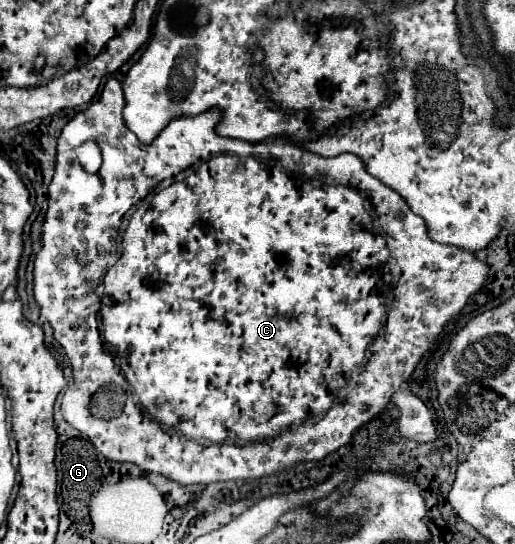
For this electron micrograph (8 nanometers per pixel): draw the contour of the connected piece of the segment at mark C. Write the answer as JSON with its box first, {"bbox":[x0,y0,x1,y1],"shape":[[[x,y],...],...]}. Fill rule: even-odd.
{"bbox":[34,78,488,486],"shape":[[[108,78],[108,82],[106,82],[106,86],[104,86],[104,94],[102,94],[102,96],[100,96],[100,100],[98,100],[98,102],[94,102],[94,104],[90,104],[90,108],[86,108],[86,110],[82,110],[82,112],[78,112],[78,114],[76,114],[76,116],[74,116],[74,118],[72,118],[72,120],[70,120],[70,122],[68,122],[68,124],[66,124],[66,126],[64,126],[64,128],[62,128],[62,134],[60,134],[60,136],[58,136],[58,148],[56,148],[56,170],[54,170],[54,178],[52,178],[52,182],[50,182],[50,186],[48,186],[48,212],[46,212],[46,218],[44,218],[44,224],[42,224],[42,248],[40,248],[40,252],[38,252],[38,254],[36,254],[36,260],[34,260],[34,300],[36,300],[36,304],[38,304],[38,306],[40,306],[40,316],[42,316],[42,318],[46,318],[46,320],[48,320],[48,322],[50,322],[50,324],[52,324],[52,328],[54,328],[54,340],[58,340],[58,342],[60,342],[60,346],[62,346],[62,348],[64,348],[64,352],[66,352],[66,356],[68,356],[68,360],[70,360],[70,364],[72,364],[72,372],[74,372],[74,382],[72,382],[72,384],[70,384],[70,386],[68,386],[68,390],[66,390],[66,392],[64,392],[64,396],[62,396],[62,416],[64,416],[64,420],[66,420],[66,422],[68,422],[68,424],[70,424],[70,426],[74,426],[74,428],[76,428],[76,430],[80,430],[80,432],[82,432],[82,434],[86,434],[86,436],[88,436],[88,438],[90,438],[90,442],[92,442],[92,444],[94,444],[94,446],[96,446],[96,450],[98,450],[98,452],[102,452],[102,454],[104,454],[104,456],[106,456],[106,458],[108,458],[108,460],[114,460],[114,462],[130,462],[130,464],[136,464],[136,466],[138,466],[138,468],[140,468],[140,470],[144,470],[144,472],[154,472],[154,474],[162,474],[162,476],[164,476],[164,478],[168,478],[168,480],[172,480],[172,482],[176,482],[176,484],[182,484],[182,486],[192,486],[192,484],[212,484],[212,482],[226,482],[226,480],[258,480],[258,478],[262,478],[262,476],[274,476],[274,474],[280,474],[280,472],[286,472],[286,470],[290,470],[290,468],[294,468],[294,466],[296,466],[296,464],[300,464],[300,462],[320,462],[320,460],[324,460],[324,458],[326,458],[326,456],[328,456],[328,454],[330,454],[330,452],[336,452],[336,450],[338,450],[338,448],[340,448],[340,446],[346,446],[346,444],[350,444],[350,440],[352,440],[352,436],[354,436],[354,432],[356,432],[356,430],[358,430],[358,428],[362,428],[362,426],[364,426],[364,424],[368,424],[368,422],[370,422],[370,420],[372,420],[372,418],[376,418],[376,416],[378,416],[378,414],[380,414],[380,412],[382,412],[382,410],[384,410],[384,408],[386,408],[386,406],[388,406],[388,404],[390,404],[390,396],[392,396],[392,394],[394,394],[394,392],[396,392],[396,390],[398,390],[398,388],[400,388],[400,386],[402,386],[402,384],[406,384],[406,382],[408,382],[408,378],[410,378],[410,376],[412,376],[412,372],[414,372],[414,370],[416,370],[416,366],[418,366],[418,362],[420,362],[420,360],[422,360],[422,356],[424,356],[424,354],[426,354],[426,352],[428,352],[428,350],[430,350],[430,348],[432,348],[432,346],[434,346],[434,342],[436,342],[436,340],[438,340],[438,338],[440,338],[440,334],[442,334],[442,330],[444,330],[444,326],[446,326],[446,324],[448,324],[448,322],[450,322],[450,320],[454,320],[454,318],[456,318],[456,316],[458,316],[458,314],[460,314],[460,312],[462,312],[462,308],[464,308],[464,306],[466,306],[466,302],[468,302],[468,298],[470,298],[470,296],[472,296],[472,294],[476,294],[476,292],[480,292],[480,290],[482,290],[482,288],[484,288],[484,284],[486,284],[486,280],[488,280],[488,266],[486,266],[486,264],[484,264],[484,262],[480,262],[480,260],[478,260],[478,258],[476,258],[476,256],[474,256],[474,254],[472,254],[472,252],[470,252],[470,250],[464,250],[464,248],[458,248],[458,246],[448,246],[448,244],[438,244],[438,242],[434,242],[434,240],[432,240],[432,238],[430,238],[430,236],[428,236],[428,230],[426,230],[426,226],[424,226],[424,220],[422,220],[422,218],[420,218],[420,216],[416,216],[416,214],[414,214],[414,212],[412,212],[412,210],[410,210],[410,206],[408,206],[408,204],[406,204],[406,202],[404,202],[404,198],[402,198],[402,196],[400,196],[400,194],[398,194],[398,192],[394,192],[394,190],[392,190],[392,188],[388,188],[388,186],[386,186],[386,184],[384,184],[384,182],[380,182],[380,180],[378,180],[378,178],[374,178],[374,176],[372,176],[372,174],[370,174],[370,172],[368,172],[368,170],[366,170],[366,164],[364,164],[364,162],[362,162],[362,158],[358,158],[358,156],[356,156],[356,154],[338,154],[338,156],[332,156],[332,158],[324,158],[324,156],[320,156],[320,154],[312,154],[312,152],[308,152],[308,150],[304,150],[304,148],[302,148],[302,146],[296,146],[296,142],[290,142],[290,140],[288,140],[288,138],[284,138],[284,136],[272,136],[272,138],[266,138],[266,140],[262,140],[262,142],[244,142],[244,140],[232,140],[232,138],[224,138],[224,136],[220,136],[220,134],[218,134],[218,132],[216,132],[216,126],[218,126],[218,124],[220,124],[220,120],[222,120],[222,110],[216,110],[216,108],[212,108],[212,110],[206,110],[206,112],[202,112],[202,114],[198,114],[198,116],[178,116],[178,118],[172,118],[172,120],[170,120],[170,122],[168,122],[168,124],[166,124],[166,128],[164,128],[164,130],[162,130],[162,132],[160,132],[160,134],[158,134],[158,136],[156,136],[156,140],[154,140],[154,142],[152,142],[152,144],[142,144],[142,142],[140,142],[140,140],[138,140],[138,138],[136,138],[136,136],[134,136],[134,134],[132,134],[132,132],[130,132],[130,130],[128,130],[128,128],[126,128],[126,124],[124,124],[124,118],[122,118],[122,110],[124,110],[124,106],[126,106],[126,102],[124,102],[124,94],[122,94],[122,84],[120,84],[120,82],[118,82],[118,80],[116,80],[116,78]],[[88,140],[94,140],[94,142],[96,142],[96,144],[98,144],[98,148],[100,148],[100,152],[102,152],[102,168],[100,168],[100,170],[98,170],[98,174],[88,174],[88,172],[84,172],[84,170],[82,170],[82,166],[80,166],[80,162],[78,162],[78,158],[76,158],[76,154],[74,154],[74,148],[78,148],[78,146],[82,146],[82,144],[84,144],[84,142],[88,142]],[[194,164],[200,164],[200,166],[198,166],[198,168],[196,168],[196,170],[192,170],[192,172],[190,172],[190,174],[188,174],[188,176],[186,176],[186,178],[184,178],[184,180],[182,180],[182,182],[174,182],[174,184],[170,184],[170,186],[168,186],[168,188],[164,188],[164,190],[160,190],[160,192],[154,192],[154,194],[150,194],[150,196],[148,196],[148,198],[146,198],[146,200],[144,200],[144,202],[142,202],[142,204],[140,204],[140,206],[138,206],[138,210],[136,210],[136,212],[134,212],[134,214],[132,214],[132,218],[130,218],[130,220],[128,220],[128,226],[126,226],[126,228],[124,228],[124,232],[122,232],[122,242],[120,242],[120,246],[122,246],[122,254],[120,254],[120,258],[118,258],[118,262],[116,262],[116,244],[114,244],[114,242],[116,242],[116,236],[118,236],[118,234],[116,234],[116,230],[120,230],[120,226],[122,226],[122,220],[124,220],[124,218],[126,218],[126,214],[128,214],[128,210],[130,210],[130,208],[132,208],[132,206],[134,206],[134,204],[136,204],[136,202],[140,202],[140,200],[142,200],[142,198],[144,198],[144,196],[146,196],[146,194],[148,194],[148,192],[150,192],[150,190],[152,190],[152,188],[154,188],[154,186],[156,186],[156,184],[158,184],[158,182],[162,182],[162,180],[166,180],[166,178],[172,178],[172,176],[174,176],[174,174],[178,174],[178,172],[182,172],[182,170],[186,170],[186,168],[190,168],[190,166],[194,166]],[[288,168],[290,168],[290,170],[292,170],[292,172],[296,172],[296,170],[298,170],[298,168],[300,168],[300,172],[304,172],[304,174],[306,174],[306,176],[324,176],[324,180],[326,180],[326,182],[330,182],[330,184],[326,184],[326,182],[324,182],[324,180],[320,180],[320,178],[310,178],[310,180],[308,180],[308,178],[300,178],[300,176],[296,176],[296,174],[292,174],[292,172],[288,172]],[[104,270],[108,270],[108,272],[106,272],[106,276],[104,276],[104,296],[102,296],[102,294],[101,294],[101,285],[102,285],[102,277],[103,277],[103,274],[104,274]],[[387,280],[392,280],[392,283],[393,283],[393,285],[394,285],[394,286],[395,286],[395,287],[394,287],[394,288],[395,288],[395,289],[394,289],[394,290],[392,290],[392,288],[390,288],[390,286],[388,286],[388,282],[387,282]],[[356,368],[362,368],[362,372],[360,372],[360,380],[358,380],[358,384],[356,384],[356,386],[354,386],[354,388],[352,388],[352,390],[350,390],[350,394],[348,394],[348,400],[346,400],[346,402],[344,402],[344,404],[336,404],[336,406],[332,406],[332,404],[334,404],[334,402],[336,402],[336,392],[338,392],[338,390],[344,390],[344,388],[346,388],[346,384],[348,384],[348,382],[346,382],[346,378],[348,378],[348,376],[350,376],[350,372],[352,372],[352,370],[356,370]],[[136,400],[138,400],[138,402],[140,402],[140,404],[142,404],[142,408],[144,408],[144,410],[140,410],[140,408],[138,408],[138,406],[136,406]],[[192,440],[196,440],[196,442],[210,442],[210,444],[228,444],[228,442],[230,442],[230,444],[236,444],[236,442],[250,442],[250,444],[252,444],[252,442],[254,442],[254,444],[252,444],[252,446],[200,446],[200,444],[196,444],[196,442],[192,442]]]}

